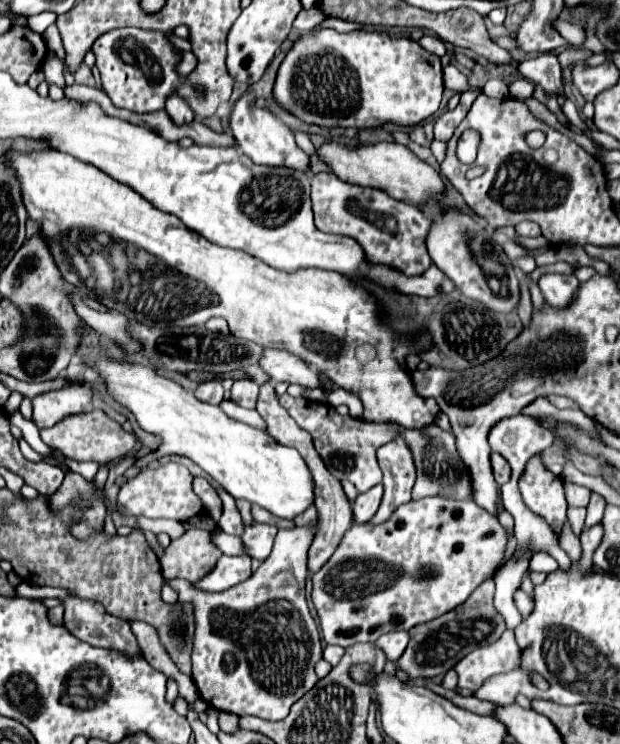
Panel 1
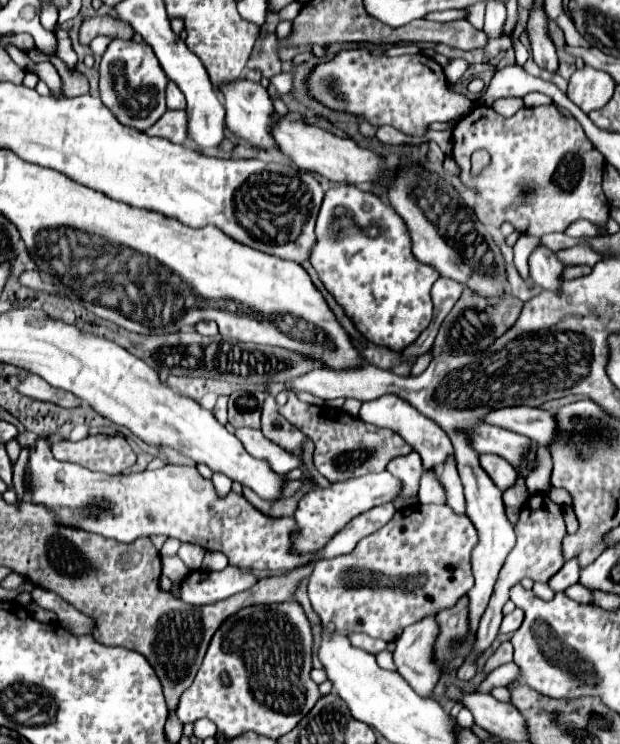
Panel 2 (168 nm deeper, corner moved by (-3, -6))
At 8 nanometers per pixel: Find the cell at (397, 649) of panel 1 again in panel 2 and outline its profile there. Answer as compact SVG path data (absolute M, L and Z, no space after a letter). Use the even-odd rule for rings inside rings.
M429 615L427 619L407 627L403 635L395 641L397 649L393 653L393 661L395 661L397 673L413 687L413 691L417 691L417 695L423 695L423 697L433 695L433 689L441 677L439 665L433 659L433 645L435 645L437 635L439 635L439 625L435 623L435 615Z

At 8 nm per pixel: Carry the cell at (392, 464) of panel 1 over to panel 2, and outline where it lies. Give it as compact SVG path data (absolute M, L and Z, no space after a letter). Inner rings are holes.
M415 451L413 453L409 453L409 455L405 455L405 457L397 457L397 459L393 459L393 461L389 461L389 465L387 465L387 471L391 473L391 475L395 475L397 479L401 479L401 483L403 483L403 495L399 497L399 501L395 501L395 507L397 509L401 509L403 507L403 499L405 497L413 497L415 493L417 493L417 489L419 489L419 479L421 479L421 475L423 475L423 471L421 471L421 459L419 459L419 455L415 455Z

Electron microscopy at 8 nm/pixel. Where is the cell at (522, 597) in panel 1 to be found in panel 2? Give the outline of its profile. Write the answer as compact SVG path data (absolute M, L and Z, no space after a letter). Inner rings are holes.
M513 609L509 615L503 617L503 623L499 627L499 633L513 633L523 621L523 611L521 609Z

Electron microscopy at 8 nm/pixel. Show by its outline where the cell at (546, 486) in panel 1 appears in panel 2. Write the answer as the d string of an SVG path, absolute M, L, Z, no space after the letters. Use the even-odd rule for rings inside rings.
M533 495L521 509L521 517L515 525L515 535L517 535L517 543L513 547L513 551L509 553L501 573L499 573L499 579L497 579L497 585L495 585L495 591L493 591L493 597L489 601L489 607L485 609L483 617L481 617L481 623L479 623L479 629L477 629L477 639L475 639L475 651L471 651L471 655L467 655L465 663L459 667L457 671L457 677L461 681L469 681L475 677L477 673L477 665L475 665L475 659L479 653L483 653L497 637L497 631L499 631L499 625L501 625L501 609L503 605L507 603L507 597L509 597L509 589L519 583L523 577L529 577L533 581L549 581L561 567L563 567L563 555L561 555L561 541L565 537L565 523L563 523L563 515L561 515L561 507L551 503L547 495Z

